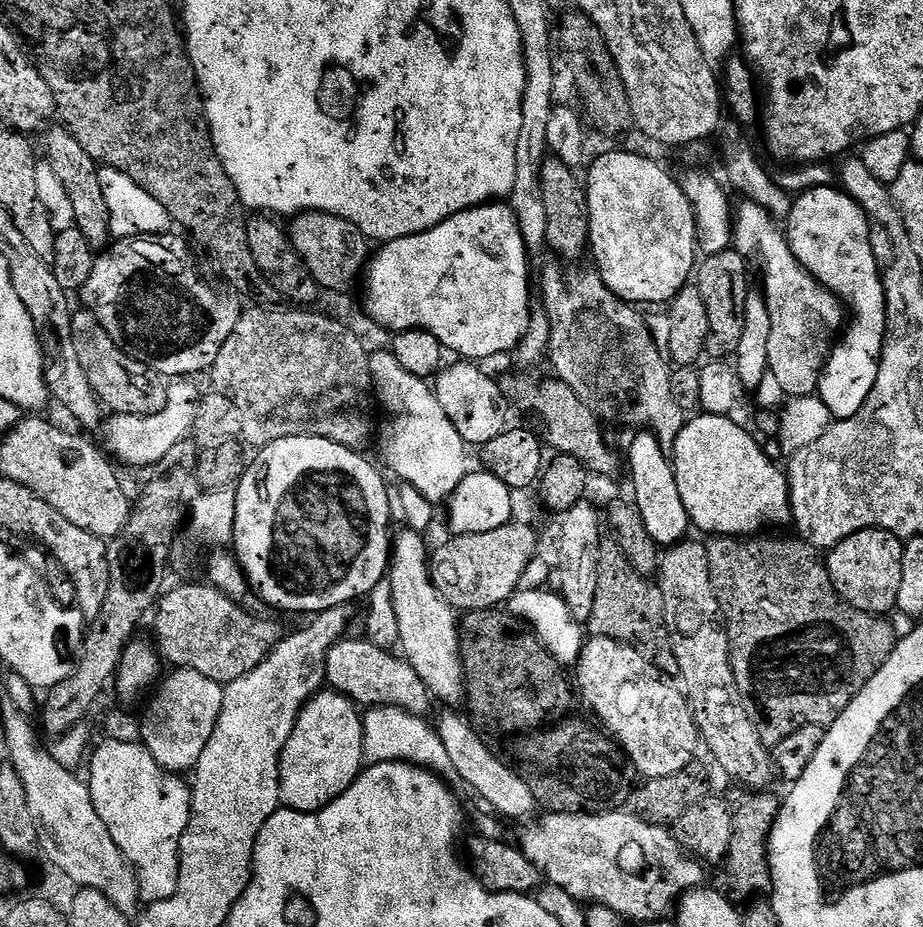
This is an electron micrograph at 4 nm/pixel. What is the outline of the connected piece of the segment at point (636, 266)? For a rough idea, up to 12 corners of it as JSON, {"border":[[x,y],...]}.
{"border":[[636,152],[587,169],[590,252],[633,306],[698,267],[683,183]]}

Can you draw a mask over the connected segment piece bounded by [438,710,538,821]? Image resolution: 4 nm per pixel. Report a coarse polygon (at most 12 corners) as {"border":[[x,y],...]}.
{"border":[[454,710],[442,746],[461,781],[509,821],[538,808],[530,786]]}

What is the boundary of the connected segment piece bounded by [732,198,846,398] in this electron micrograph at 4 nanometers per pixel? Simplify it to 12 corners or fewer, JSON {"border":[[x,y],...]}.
{"border":[[752,198],[732,244],[760,255],[771,379],[810,396],[846,324]]}

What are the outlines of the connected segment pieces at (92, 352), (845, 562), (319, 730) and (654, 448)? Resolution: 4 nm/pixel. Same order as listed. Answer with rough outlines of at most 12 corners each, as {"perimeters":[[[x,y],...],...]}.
{"perimeters":[[[87,310],[72,314],[78,362],[109,413],[166,406],[159,372],[125,352]],[[867,528],[827,553],[834,590],[877,614],[896,608],[904,541]],[[321,690],[280,755],[280,802],[319,812],[365,767],[362,712]],[[635,433],[626,456],[632,496],[657,546],[690,532],[670,456]]]}

